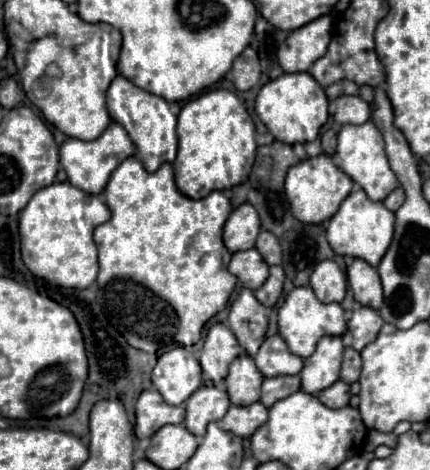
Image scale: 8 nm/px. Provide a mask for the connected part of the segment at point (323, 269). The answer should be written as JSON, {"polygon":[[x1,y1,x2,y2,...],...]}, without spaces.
{"polygon":[[326,259,314,267,310,287,322,303,340,303,346,295,346,275,334,261]]}

